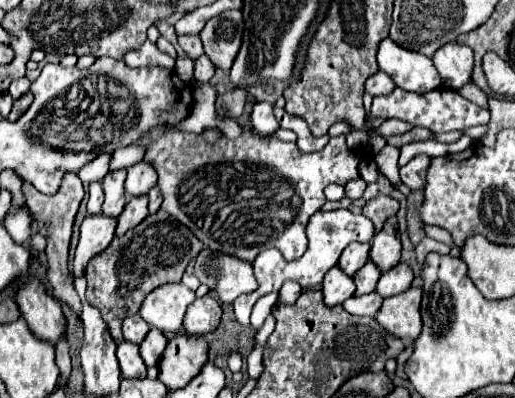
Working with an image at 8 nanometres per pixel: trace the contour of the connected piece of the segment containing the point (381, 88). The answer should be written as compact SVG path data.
M377 72L375 76L371 76L365 82L365 92L371 96L379 96L379 94L391 94L395 90L395 82L385 74L385 72Z

